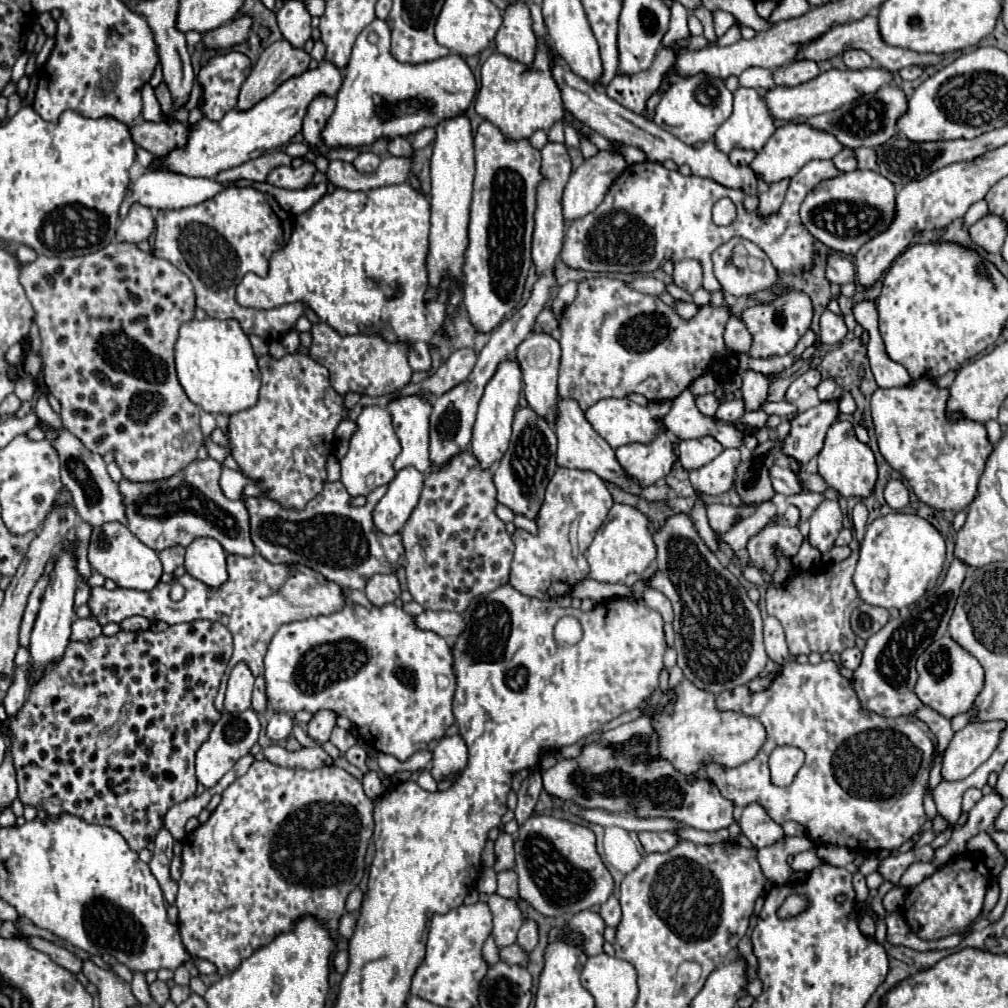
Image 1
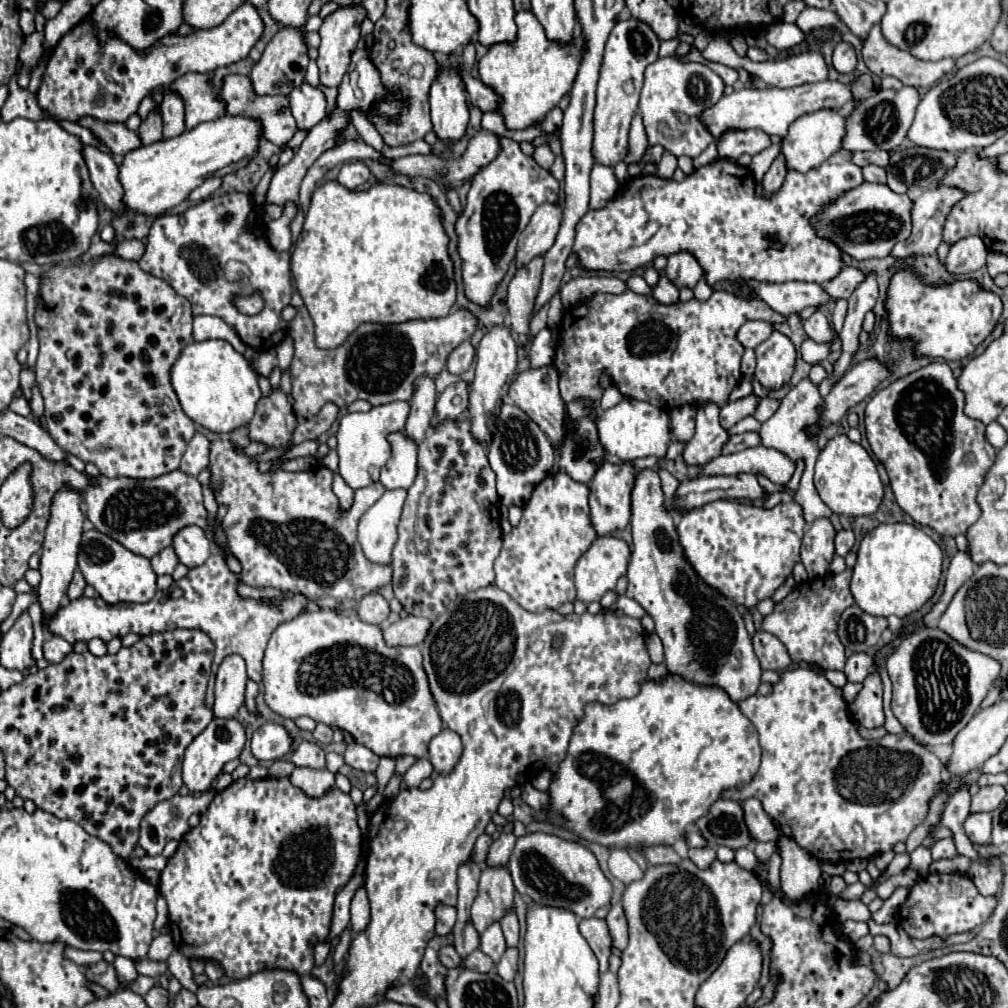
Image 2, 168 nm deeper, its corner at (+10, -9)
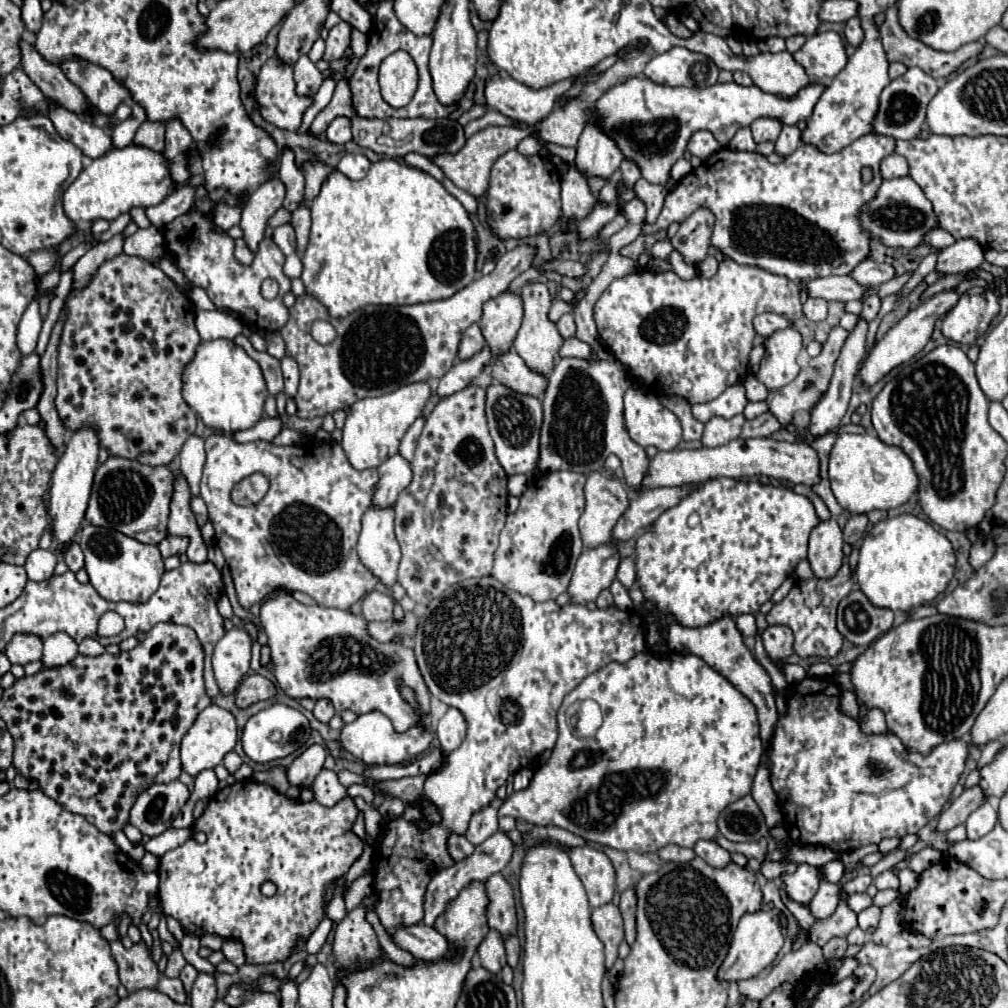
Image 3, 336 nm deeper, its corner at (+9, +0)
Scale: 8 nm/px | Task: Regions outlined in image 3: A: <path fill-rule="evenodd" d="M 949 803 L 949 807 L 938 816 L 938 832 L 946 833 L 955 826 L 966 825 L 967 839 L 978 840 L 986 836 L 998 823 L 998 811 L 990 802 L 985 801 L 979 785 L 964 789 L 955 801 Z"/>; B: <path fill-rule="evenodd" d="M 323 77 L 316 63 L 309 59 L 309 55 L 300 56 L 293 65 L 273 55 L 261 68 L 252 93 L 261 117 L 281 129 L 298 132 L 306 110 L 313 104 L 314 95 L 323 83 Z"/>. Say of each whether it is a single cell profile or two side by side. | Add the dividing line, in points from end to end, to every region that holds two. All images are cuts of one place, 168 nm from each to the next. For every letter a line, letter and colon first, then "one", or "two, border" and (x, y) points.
A: two, border (986, 801), (983, 801), (966, 818), (966, 824)
B: two, border (292, 65), (295, 90), (299, 94), (313, 95)

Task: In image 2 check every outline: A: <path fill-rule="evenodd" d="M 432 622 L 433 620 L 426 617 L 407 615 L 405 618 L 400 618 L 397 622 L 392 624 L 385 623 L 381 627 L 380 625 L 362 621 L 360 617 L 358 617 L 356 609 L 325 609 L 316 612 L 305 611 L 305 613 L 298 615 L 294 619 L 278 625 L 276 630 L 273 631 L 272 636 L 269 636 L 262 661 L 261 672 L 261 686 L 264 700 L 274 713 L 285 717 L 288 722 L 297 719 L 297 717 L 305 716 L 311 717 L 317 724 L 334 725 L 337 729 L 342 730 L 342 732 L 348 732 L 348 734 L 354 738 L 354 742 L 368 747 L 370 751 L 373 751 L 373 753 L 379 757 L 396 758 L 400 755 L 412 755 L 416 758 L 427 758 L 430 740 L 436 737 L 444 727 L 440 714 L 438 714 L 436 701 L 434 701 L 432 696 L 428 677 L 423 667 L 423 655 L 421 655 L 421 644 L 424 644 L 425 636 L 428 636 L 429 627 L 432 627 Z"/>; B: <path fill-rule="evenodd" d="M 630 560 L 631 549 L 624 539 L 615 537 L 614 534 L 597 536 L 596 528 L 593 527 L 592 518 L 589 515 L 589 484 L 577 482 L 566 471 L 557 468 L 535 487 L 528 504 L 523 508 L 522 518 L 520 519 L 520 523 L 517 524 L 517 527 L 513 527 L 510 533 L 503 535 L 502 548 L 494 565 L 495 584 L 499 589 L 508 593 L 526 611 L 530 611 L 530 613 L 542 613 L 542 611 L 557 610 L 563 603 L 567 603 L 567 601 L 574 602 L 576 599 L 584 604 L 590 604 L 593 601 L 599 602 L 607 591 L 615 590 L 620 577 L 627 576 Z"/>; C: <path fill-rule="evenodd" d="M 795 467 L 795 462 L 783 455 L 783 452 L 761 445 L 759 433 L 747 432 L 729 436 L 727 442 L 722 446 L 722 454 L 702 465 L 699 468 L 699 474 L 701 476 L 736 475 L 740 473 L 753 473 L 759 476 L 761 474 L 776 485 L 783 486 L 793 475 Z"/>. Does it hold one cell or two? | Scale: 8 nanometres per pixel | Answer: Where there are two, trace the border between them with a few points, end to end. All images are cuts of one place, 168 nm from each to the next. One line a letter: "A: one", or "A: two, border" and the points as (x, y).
A: two, border (382, 627), (383, 639), (389, 645), (416, 645), (420, 647)
B: two, border (597, 536), (575, 562), (573, 579), (577, 598)
C: two, border (760, 444), (731, 454), (722, 454)

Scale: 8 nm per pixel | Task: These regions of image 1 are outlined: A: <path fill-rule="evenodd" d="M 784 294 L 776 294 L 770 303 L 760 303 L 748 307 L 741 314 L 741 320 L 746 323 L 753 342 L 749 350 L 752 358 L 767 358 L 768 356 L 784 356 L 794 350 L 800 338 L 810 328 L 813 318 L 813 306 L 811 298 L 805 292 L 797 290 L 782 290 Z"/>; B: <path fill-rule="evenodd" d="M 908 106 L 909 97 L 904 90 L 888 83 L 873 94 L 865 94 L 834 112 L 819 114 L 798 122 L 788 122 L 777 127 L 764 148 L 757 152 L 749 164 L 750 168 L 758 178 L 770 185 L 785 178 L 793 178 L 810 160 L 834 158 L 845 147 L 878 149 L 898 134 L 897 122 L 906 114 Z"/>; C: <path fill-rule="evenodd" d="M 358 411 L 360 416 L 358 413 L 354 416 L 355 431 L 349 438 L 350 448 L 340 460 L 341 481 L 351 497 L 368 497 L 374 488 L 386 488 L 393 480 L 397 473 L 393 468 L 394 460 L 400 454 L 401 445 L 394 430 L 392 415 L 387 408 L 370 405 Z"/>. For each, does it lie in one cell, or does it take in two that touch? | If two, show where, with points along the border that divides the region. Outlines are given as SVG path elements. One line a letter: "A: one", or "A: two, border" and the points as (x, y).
A: one
B: two, border (804, 120), (831, 133), (844, 147)
C: one

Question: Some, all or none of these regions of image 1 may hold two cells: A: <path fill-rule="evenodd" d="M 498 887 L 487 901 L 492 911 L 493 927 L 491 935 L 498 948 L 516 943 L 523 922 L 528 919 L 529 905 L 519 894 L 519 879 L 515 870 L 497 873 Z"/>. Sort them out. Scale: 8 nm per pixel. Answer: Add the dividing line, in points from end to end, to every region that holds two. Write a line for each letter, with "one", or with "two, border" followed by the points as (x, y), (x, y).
A: two, border (496, 893), (512, 900), (524, 921)

